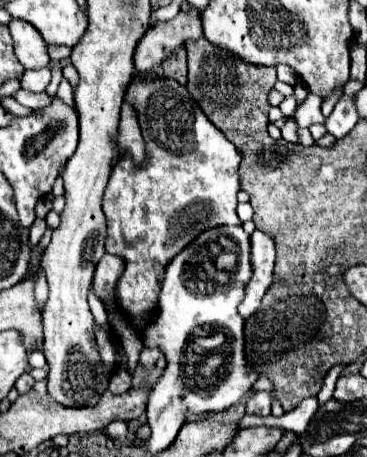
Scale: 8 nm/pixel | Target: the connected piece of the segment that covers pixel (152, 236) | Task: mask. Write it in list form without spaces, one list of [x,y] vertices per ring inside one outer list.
[[[137,72],[127,88],[125,102],[137,112],[145,142],[145,160],[133,164],[131,156],[125,154],[113,166],[103,196],[103,212],[107,218],[105,248],[109,254],[117,254],[125,260],[125,272],[119,278],[119,300],[123,310],[129,314],[147,314],[157,306],[163,270],[179,250],[183,250],[203,230],[221,224],[241,224],[235,212],[237,194],[241,190],[241,152],[225,138],[225,134],[221,134],[221,130],[217,130],[217,126],[209,124],[205,112],[197,102],[193,102],[193,98],[189,98],[189,90],[173,78],[157,78]]]

